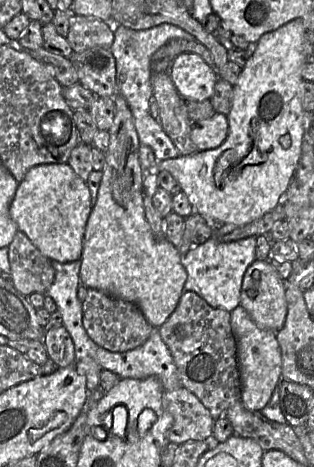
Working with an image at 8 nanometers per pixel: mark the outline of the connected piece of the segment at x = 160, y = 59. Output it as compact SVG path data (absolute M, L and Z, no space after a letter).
M173 39L159 48L153 55L151 60L152 73L169 73L172 60L181 53L197 54L210 66L214 65L209 50L195 39Z

